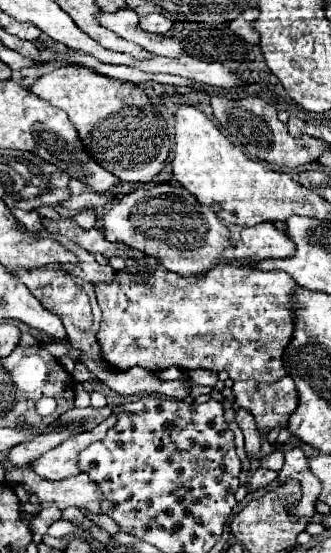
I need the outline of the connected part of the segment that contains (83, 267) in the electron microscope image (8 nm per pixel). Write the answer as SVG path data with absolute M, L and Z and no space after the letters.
M79 261L77 265L59 265L59 267L65 269L67 273L73 273L73 275L93 283L93 285L97 285L97 283L111 283L115 279L115 275L117 275L117 271L113 267L109 267L109 265L103 267L103 265L95 263L95 261L93 263Z

